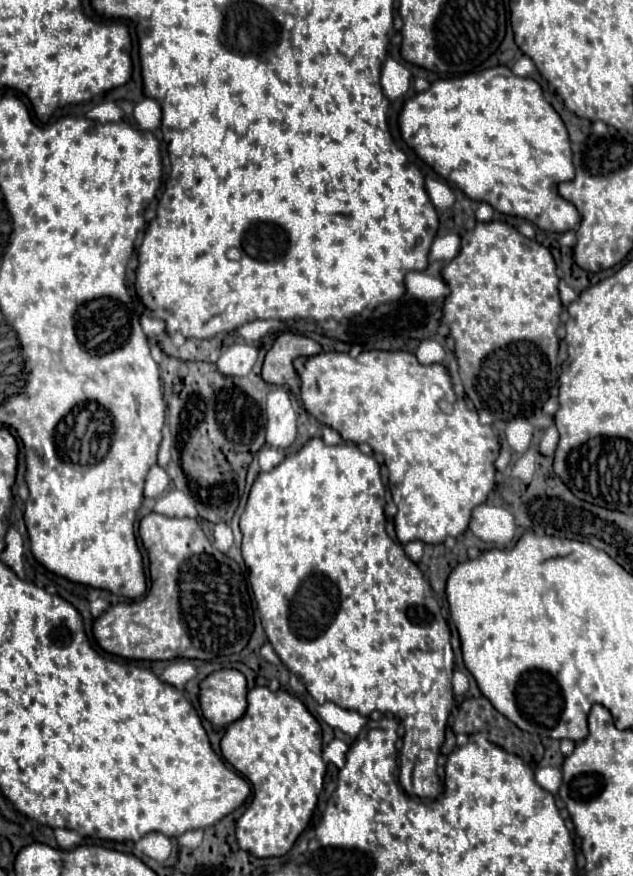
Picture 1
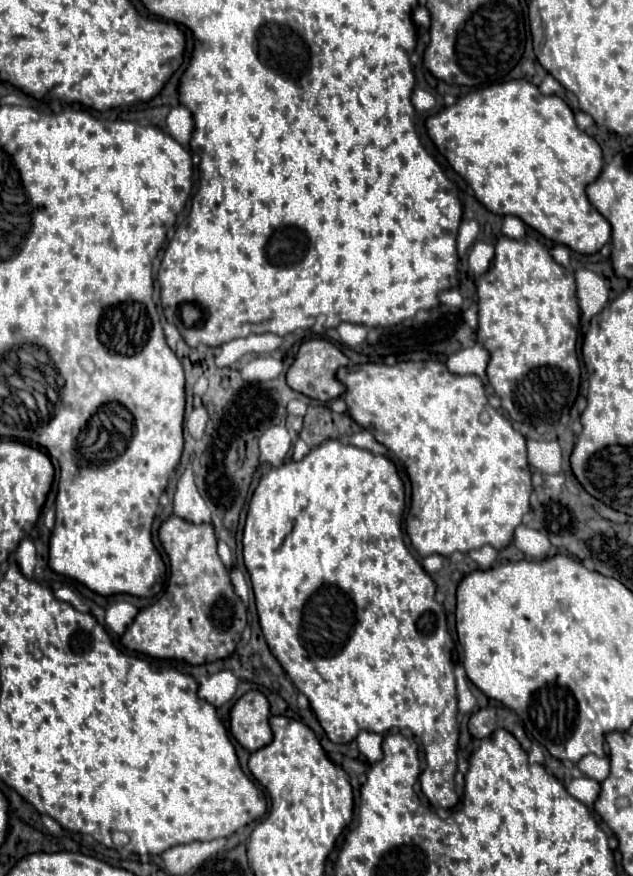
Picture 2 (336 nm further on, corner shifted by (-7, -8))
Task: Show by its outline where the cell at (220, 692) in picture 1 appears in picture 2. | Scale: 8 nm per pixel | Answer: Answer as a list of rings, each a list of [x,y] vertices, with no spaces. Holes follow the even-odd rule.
[[[259,691],[245,693],[231,711],[231,733],[247,749],[259,751],[273,741],[269,727],[269,701]]]

